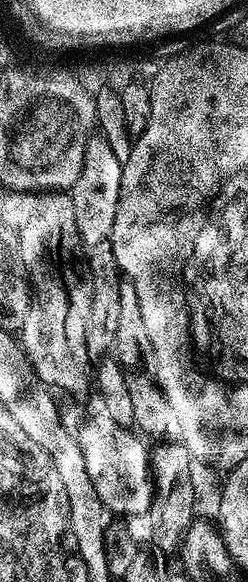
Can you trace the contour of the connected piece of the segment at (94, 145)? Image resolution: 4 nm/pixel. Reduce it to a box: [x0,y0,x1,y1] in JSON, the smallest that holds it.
[70,132,123,248]

